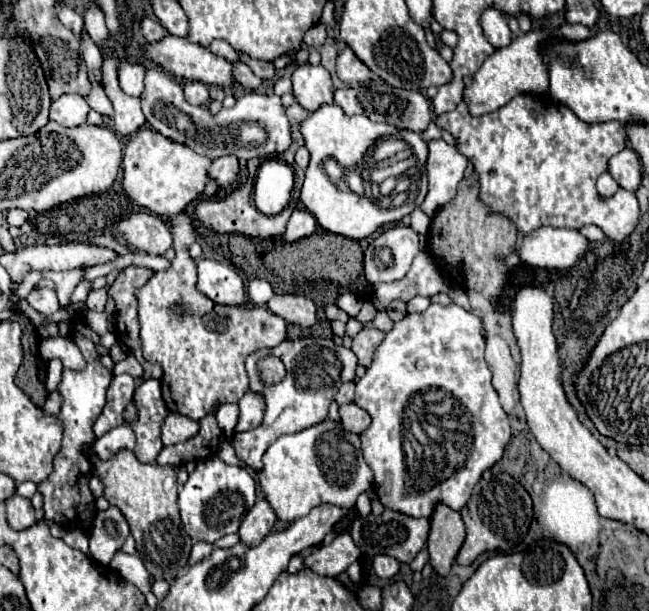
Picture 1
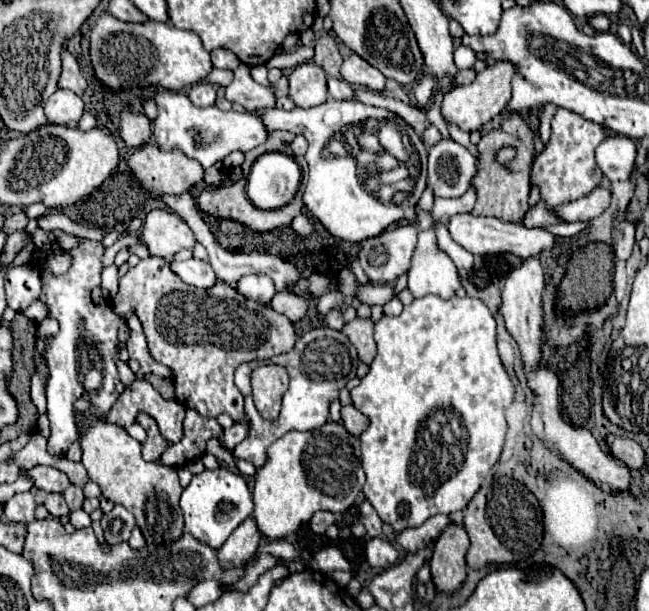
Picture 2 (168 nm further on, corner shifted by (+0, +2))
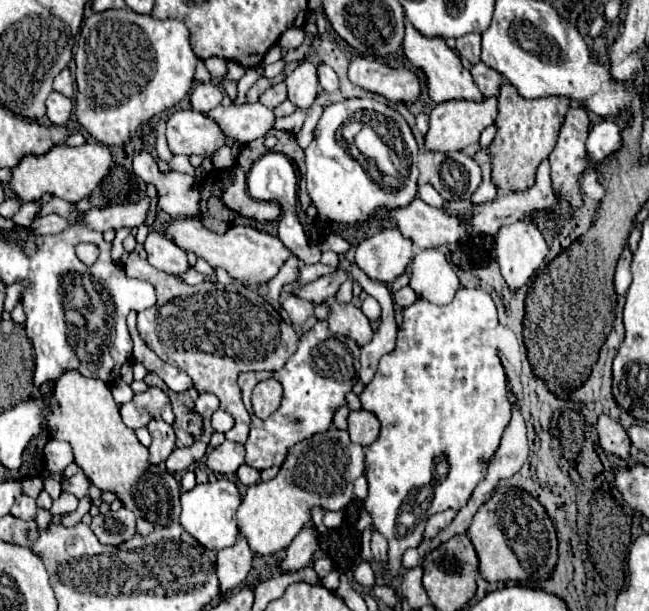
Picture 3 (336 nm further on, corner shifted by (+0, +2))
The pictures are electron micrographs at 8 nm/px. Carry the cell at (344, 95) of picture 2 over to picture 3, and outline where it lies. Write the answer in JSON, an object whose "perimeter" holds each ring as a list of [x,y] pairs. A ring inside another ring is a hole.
{"perimeter":[[[321,64],[317,68],[317,72],[319,72],[319,84],[321,84],[321,88],[329,96],[337,96],[337,92],[339,92],[339,78],[337,78],[337,74],[329,66],[325,66],[325,64]]]}

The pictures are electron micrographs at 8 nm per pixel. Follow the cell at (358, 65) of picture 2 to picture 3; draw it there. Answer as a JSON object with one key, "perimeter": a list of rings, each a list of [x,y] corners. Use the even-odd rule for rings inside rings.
{"perimeter":[[[357,56],[349,66],[349,80],[391,102],[413,102],[419,98],[419,78],[407,68],[391,68],[377,60]]]}

